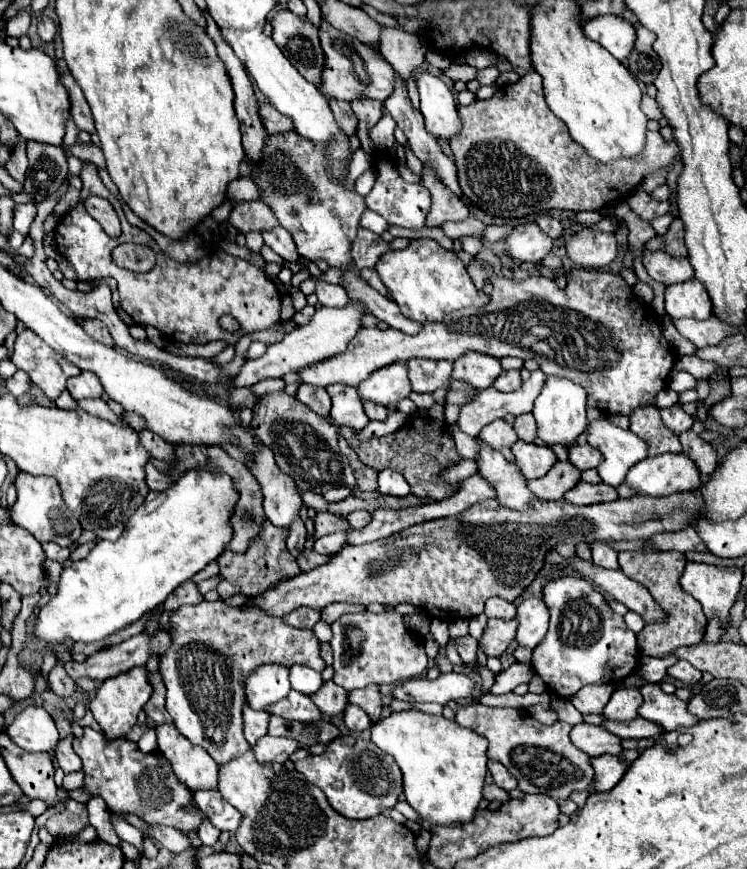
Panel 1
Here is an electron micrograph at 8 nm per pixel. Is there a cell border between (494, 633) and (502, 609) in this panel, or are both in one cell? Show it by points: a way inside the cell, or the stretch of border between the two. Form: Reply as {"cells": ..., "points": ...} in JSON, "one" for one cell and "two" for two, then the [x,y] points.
{"cells":"two","points":[[488,619],[499,619],[506,621],[516,619]]}

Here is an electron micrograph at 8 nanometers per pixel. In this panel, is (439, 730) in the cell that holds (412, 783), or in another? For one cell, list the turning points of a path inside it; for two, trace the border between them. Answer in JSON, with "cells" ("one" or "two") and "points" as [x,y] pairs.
{"cells":"one","points":[[432,758]]}

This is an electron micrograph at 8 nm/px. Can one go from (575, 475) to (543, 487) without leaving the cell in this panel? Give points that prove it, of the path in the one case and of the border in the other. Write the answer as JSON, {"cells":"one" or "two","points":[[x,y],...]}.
{"cells":"one","points":[[547,487]]}

